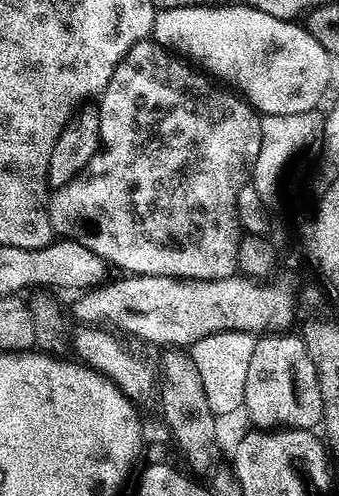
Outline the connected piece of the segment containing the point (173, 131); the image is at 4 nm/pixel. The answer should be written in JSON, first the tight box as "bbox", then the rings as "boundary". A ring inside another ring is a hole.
{"bbox":[48,38,262,280],"boundary":[[[150,38],[136,42],[126,51],[112,70],[112,78],[102,91],[96,107],[100,118],[101,147],[98,153],[87,162],[81,176],[53,189],[48,196],[50,224],[55,233],[59,237],[80,242],[80,246],[88,246],[88,250],[103,256],[109,265],[114,267],[115,264],[116,267],[123,268],[121,271],[126,274],[180,276],[184,280],[215,280],[235,275],[239,271],[238,241],[244,232],[238,219],[237,194],[247,183],[254,160],[260,154],[262,116],[241,95],[219,86],[209,75],[203,74],[197,67],[191,66],[185,59],[179,58],[173,51],[154,43]]]}

